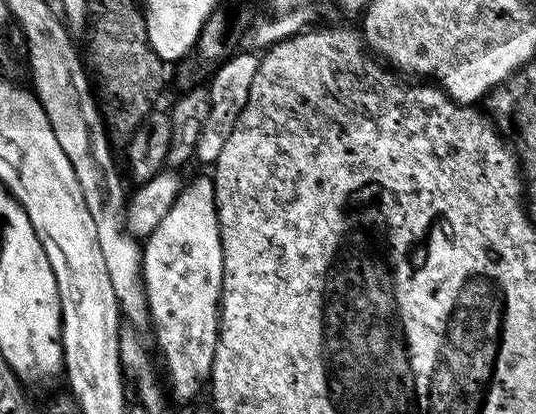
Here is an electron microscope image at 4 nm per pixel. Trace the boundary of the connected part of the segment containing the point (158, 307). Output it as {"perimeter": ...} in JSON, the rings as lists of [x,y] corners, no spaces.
{"perimeter":[[[210,177],[195,178],[191,183],[184,185],[180,189],[179,194],[173,200],[172,207],[169,208],[161,222],[157,224],[152,234],[147,236],[141,246],[143,255],[143,288],[147,297],[147,313],[149,315],[150,325],[155,325],[155,342],[159,345],[158,357],[169,358],[169,360],[177,360],[177,374],[185,374],[185,382],[187,376],[195,376],[195,374],[203,374],[207,379],[211,376],[211,365],[213,364],[213,356],[217,348],[217,340],[219,339],[219,298],[223,295],[223,249],[221,248],[221,228],[219,227],[219,213],[215,207],[215,184]]]}

